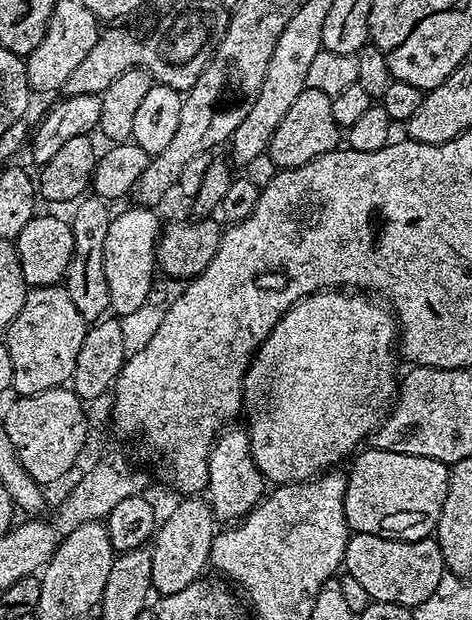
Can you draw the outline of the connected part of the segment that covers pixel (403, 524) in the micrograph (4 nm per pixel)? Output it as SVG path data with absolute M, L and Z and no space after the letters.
M372 446L358 451L351 463L353 469L348 469L345 482L345 517L353 532L375 534L392 540L428 540L436 533L437 519L447 498L450 465L435 458L395 454Z

